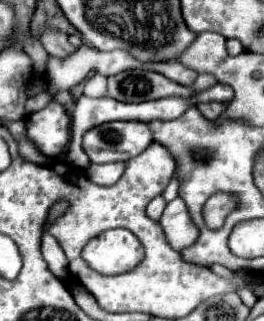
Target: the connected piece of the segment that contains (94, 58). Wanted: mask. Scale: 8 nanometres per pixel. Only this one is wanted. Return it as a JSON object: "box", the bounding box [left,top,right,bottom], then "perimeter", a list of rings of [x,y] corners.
{"box":[47,45,99,93],"perimeter":[[[81,45],[77,53],[65,57],[65,59],[57,59],[51,57],[47,63],[47,75],[51,79],[51,83],[47,83],[47,91],[53,93],[57,89],[71,89],[77,83],[81,83],[87,73],[91,69],[97,69],[97,61],[99,61],[99,51],[87,45]]]}

